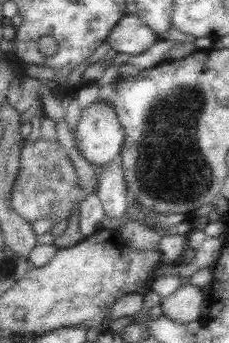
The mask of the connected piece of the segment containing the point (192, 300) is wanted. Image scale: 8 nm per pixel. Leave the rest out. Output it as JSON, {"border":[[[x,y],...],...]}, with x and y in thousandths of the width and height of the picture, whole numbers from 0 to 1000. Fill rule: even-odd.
{"border":[[[808,828],[721,863],[690,904],[764,939],[812,945],[869,930],[873,901],[900,886],[908,863],[852,828]]]}

